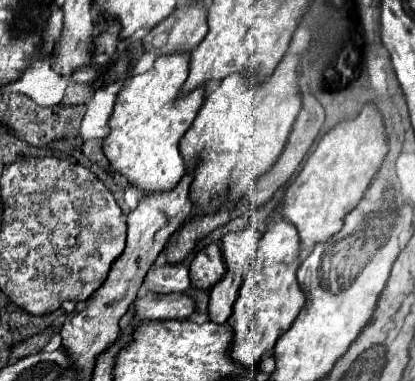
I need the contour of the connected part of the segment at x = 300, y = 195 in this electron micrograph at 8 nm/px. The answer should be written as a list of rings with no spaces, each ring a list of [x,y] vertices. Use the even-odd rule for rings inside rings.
[[[368,101],[354,119],[344,119],[332,127],[316,145],[294,183],[286,189],[282,217],[286,217],[300,235],[302,247],[314,247],[340,231],[344,217],[358,205],[370,187],[388,153],[388,135],[382,111]]]

